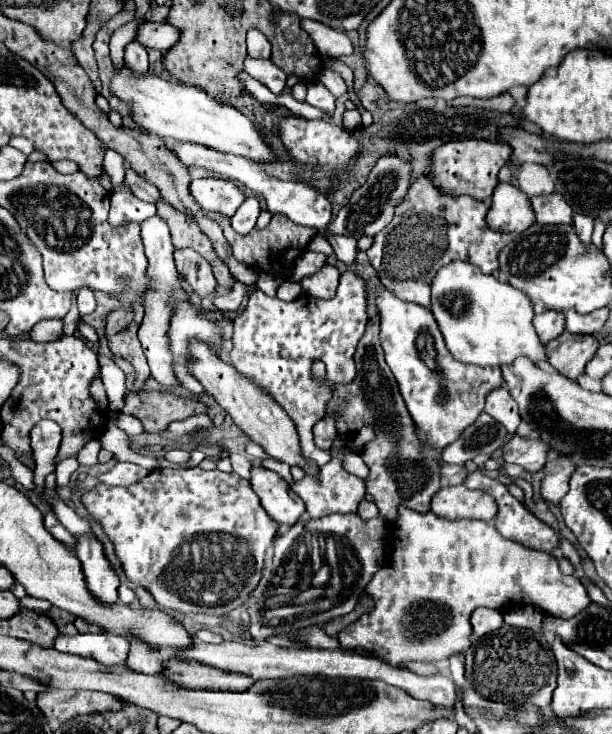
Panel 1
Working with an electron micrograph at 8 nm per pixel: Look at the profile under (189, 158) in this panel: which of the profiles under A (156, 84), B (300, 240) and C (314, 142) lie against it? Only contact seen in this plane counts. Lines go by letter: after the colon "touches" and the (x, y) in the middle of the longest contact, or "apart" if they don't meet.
A: touches (221, 152)
B: touches (296, 222)
C: touches (315, 188)

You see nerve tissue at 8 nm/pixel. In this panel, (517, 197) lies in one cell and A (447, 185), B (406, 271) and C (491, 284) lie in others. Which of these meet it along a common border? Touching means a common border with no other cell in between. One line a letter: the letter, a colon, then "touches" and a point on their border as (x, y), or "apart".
A: touches (493, 191)
B: touches (493, 229)
C: apart

